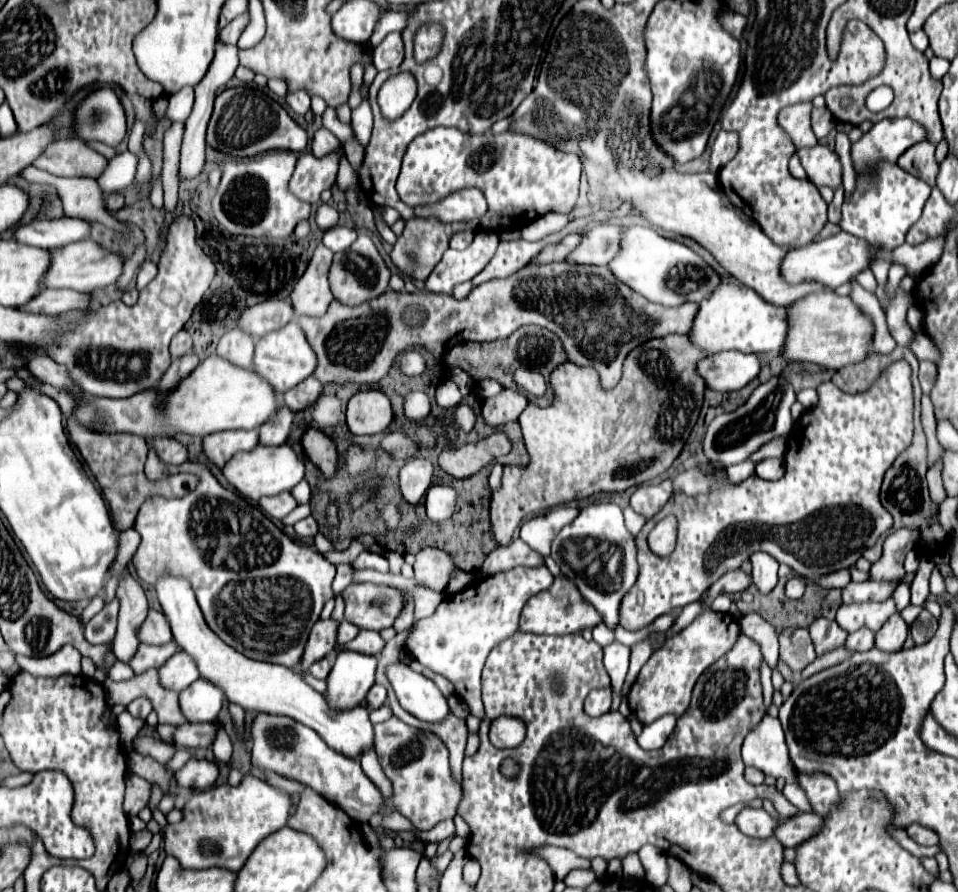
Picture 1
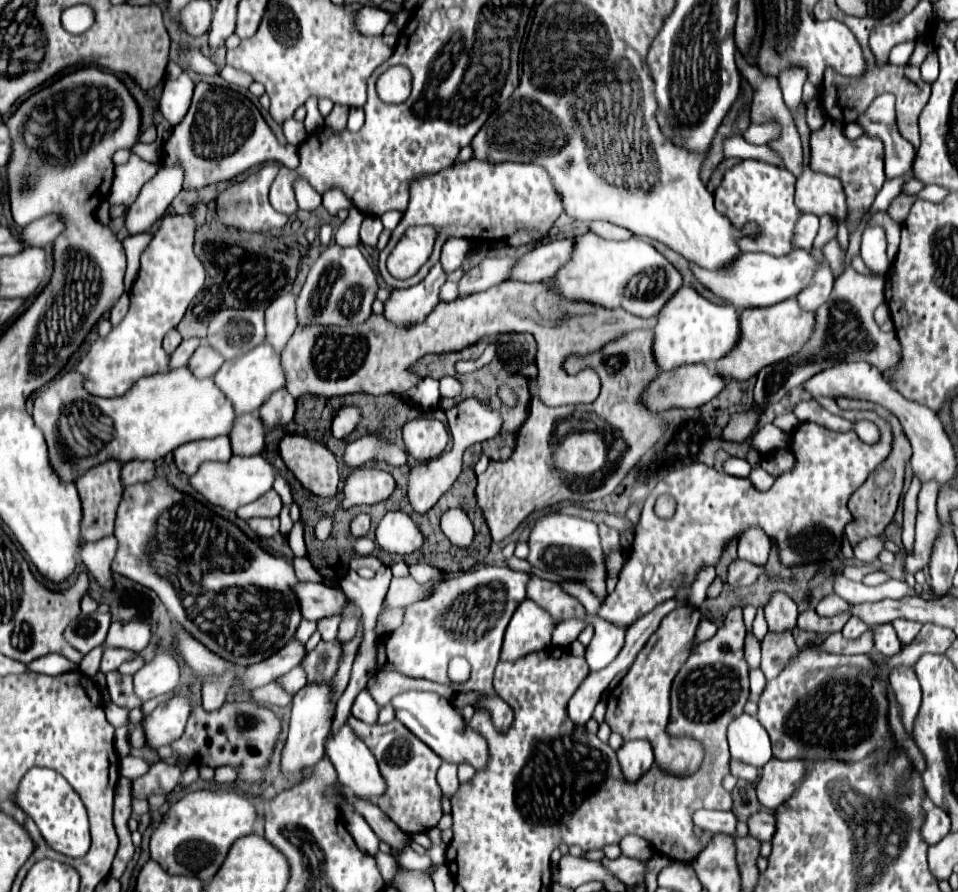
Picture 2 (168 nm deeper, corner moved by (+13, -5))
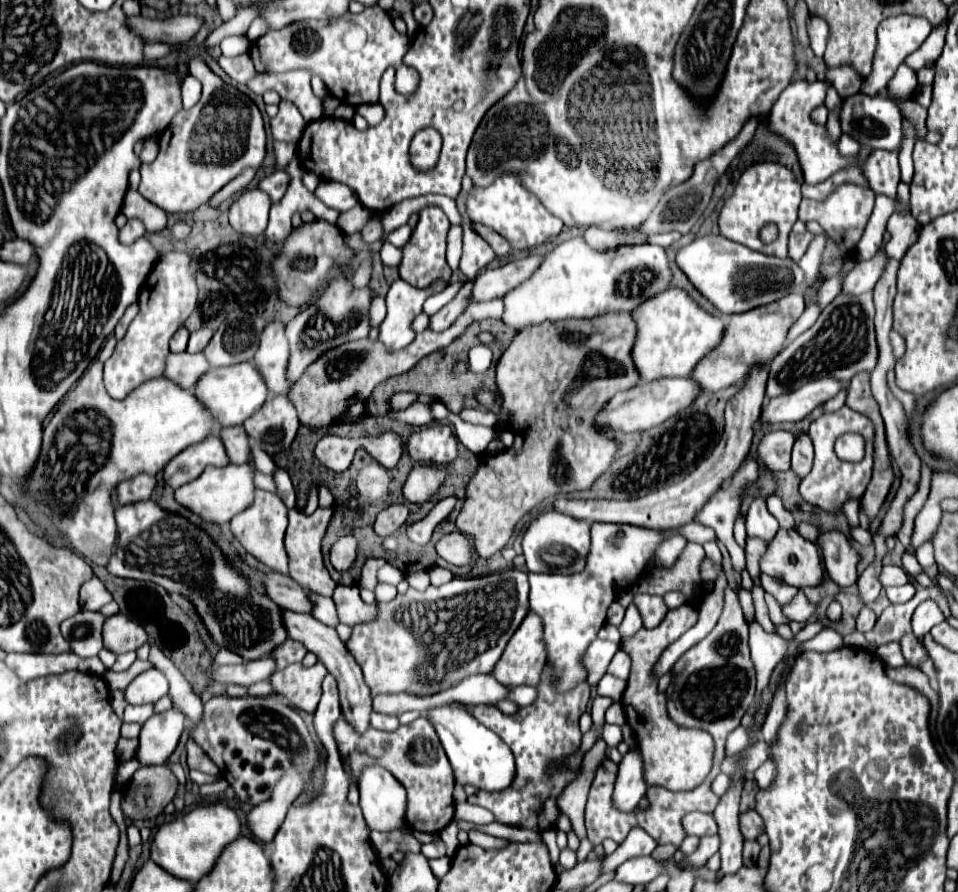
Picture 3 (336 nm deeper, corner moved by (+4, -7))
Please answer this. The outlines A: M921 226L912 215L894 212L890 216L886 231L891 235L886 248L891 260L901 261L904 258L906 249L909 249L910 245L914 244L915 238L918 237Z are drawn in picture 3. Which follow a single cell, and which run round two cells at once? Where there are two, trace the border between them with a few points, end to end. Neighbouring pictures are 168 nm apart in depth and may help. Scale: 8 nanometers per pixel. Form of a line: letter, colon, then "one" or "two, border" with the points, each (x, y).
A: one

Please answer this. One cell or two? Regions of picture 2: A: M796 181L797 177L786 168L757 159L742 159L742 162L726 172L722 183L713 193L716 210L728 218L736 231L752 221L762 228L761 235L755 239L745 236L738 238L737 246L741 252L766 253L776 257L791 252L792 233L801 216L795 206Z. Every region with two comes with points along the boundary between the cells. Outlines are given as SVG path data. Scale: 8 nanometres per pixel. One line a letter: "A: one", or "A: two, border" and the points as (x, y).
A: one

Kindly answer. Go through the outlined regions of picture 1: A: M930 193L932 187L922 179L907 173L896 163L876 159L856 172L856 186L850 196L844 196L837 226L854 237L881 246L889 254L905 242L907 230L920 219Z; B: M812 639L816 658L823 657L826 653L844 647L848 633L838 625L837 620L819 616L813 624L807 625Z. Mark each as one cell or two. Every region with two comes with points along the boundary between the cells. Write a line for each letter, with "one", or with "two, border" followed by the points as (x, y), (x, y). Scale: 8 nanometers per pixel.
A: one
B: one

